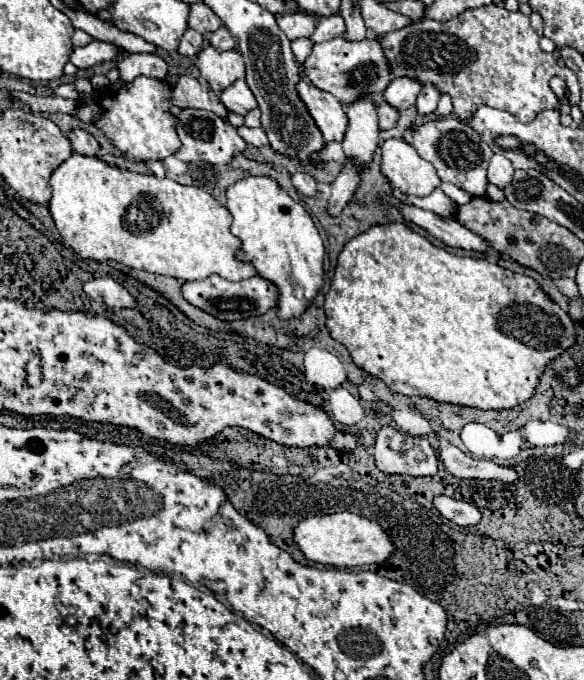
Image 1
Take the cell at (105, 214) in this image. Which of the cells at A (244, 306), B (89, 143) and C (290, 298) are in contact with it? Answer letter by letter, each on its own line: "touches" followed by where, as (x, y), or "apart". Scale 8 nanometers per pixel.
A: touches (221, 277)
B: touches (85, 155)
C: touches (240, 240)

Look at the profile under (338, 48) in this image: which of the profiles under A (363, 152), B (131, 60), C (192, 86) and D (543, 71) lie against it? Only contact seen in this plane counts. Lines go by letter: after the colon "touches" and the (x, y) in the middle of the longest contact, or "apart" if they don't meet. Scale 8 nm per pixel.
A: touches (359, 97)
B: apart
C: apart
D: touches (384, 55)

